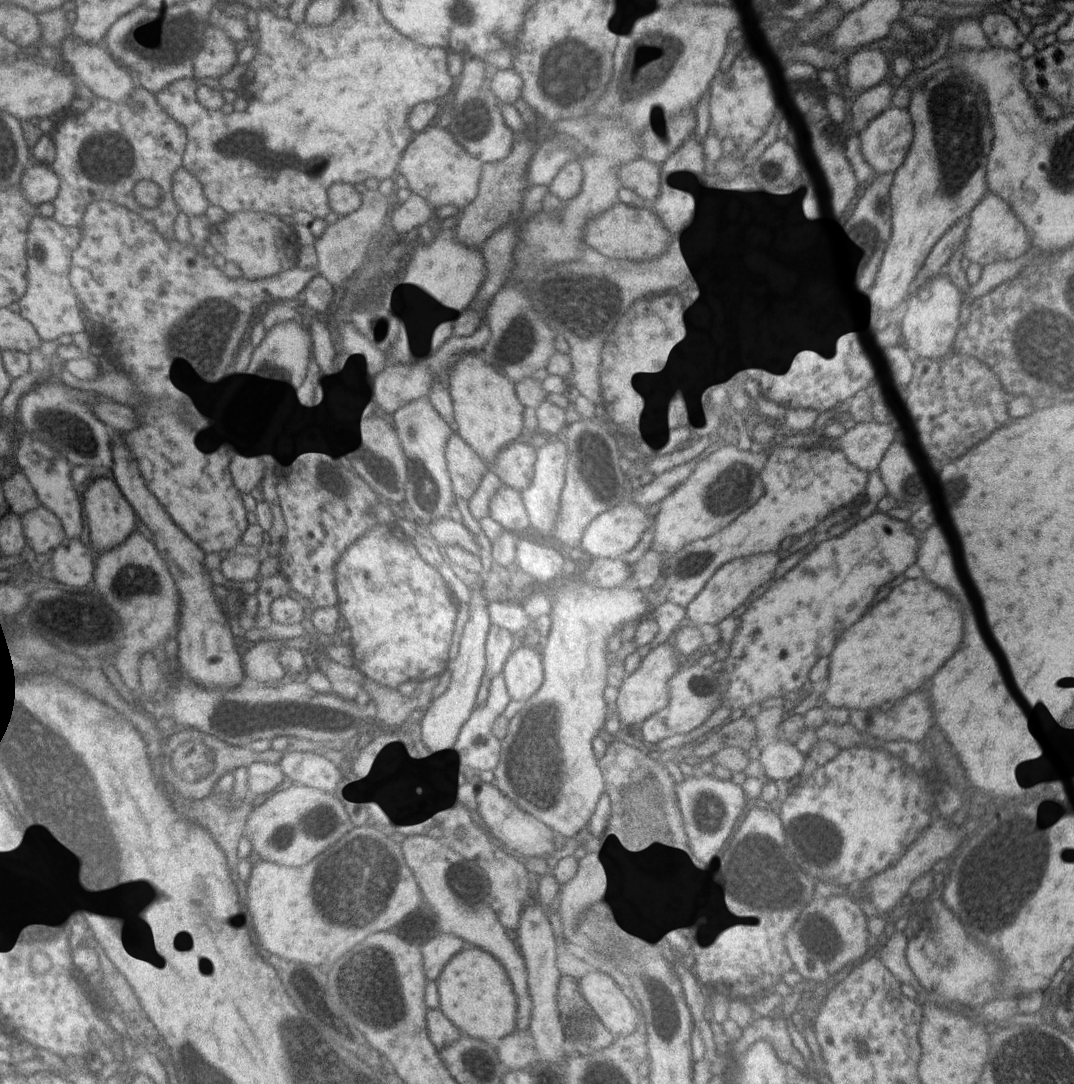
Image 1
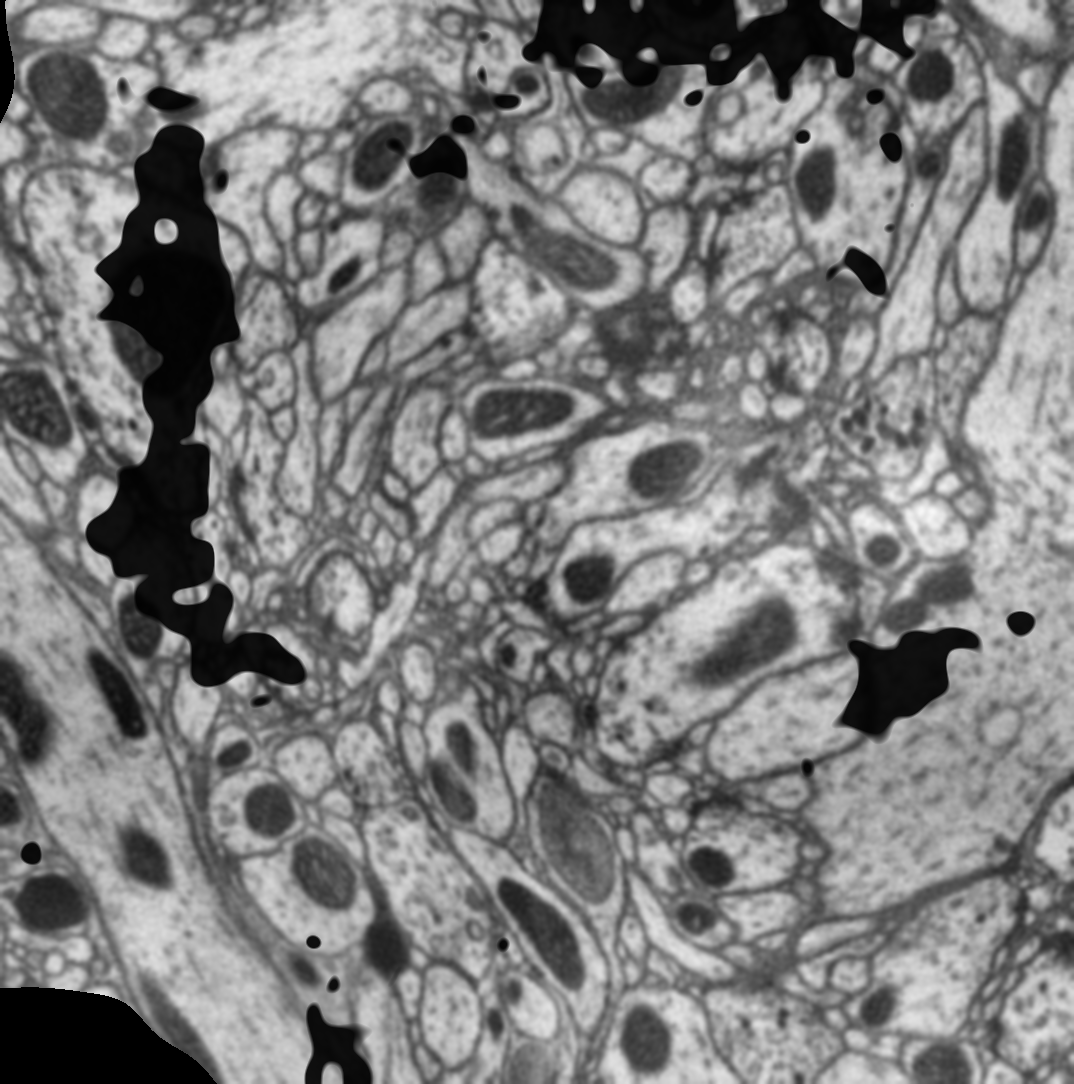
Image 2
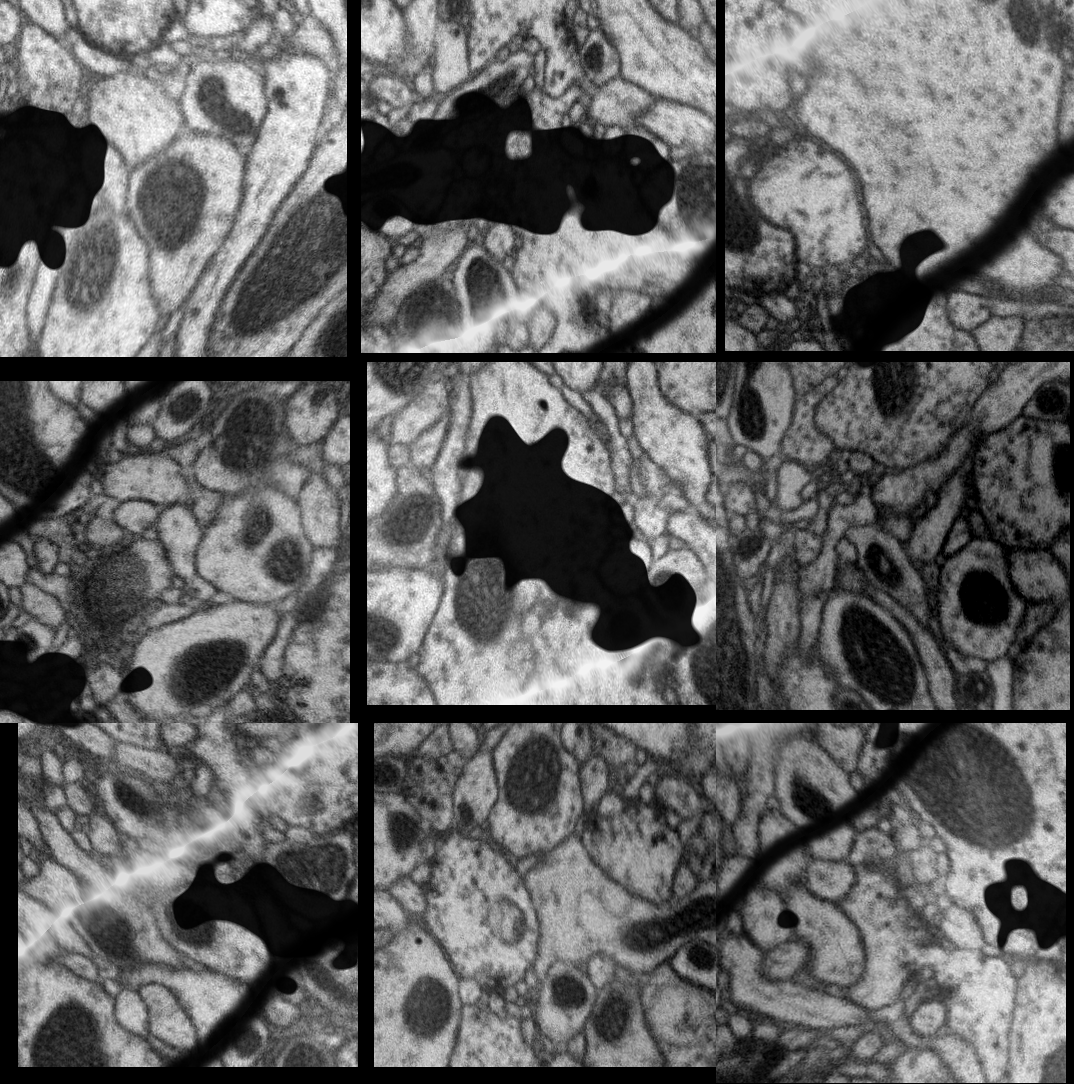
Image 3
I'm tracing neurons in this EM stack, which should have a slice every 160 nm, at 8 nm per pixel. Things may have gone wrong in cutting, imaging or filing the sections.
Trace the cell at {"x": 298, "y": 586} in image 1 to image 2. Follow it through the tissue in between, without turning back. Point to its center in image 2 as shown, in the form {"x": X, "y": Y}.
{"x": 277, "y": 538}

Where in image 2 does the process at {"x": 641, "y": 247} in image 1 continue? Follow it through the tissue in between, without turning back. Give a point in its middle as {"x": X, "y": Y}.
{"x": 601, "y": 201}

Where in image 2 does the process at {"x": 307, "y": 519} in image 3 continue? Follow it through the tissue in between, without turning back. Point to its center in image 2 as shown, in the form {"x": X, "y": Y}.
{"x": 412, "y": 740}

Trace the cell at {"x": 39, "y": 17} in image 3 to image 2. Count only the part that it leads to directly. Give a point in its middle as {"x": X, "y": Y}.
{"x": 387, "y": 626}

